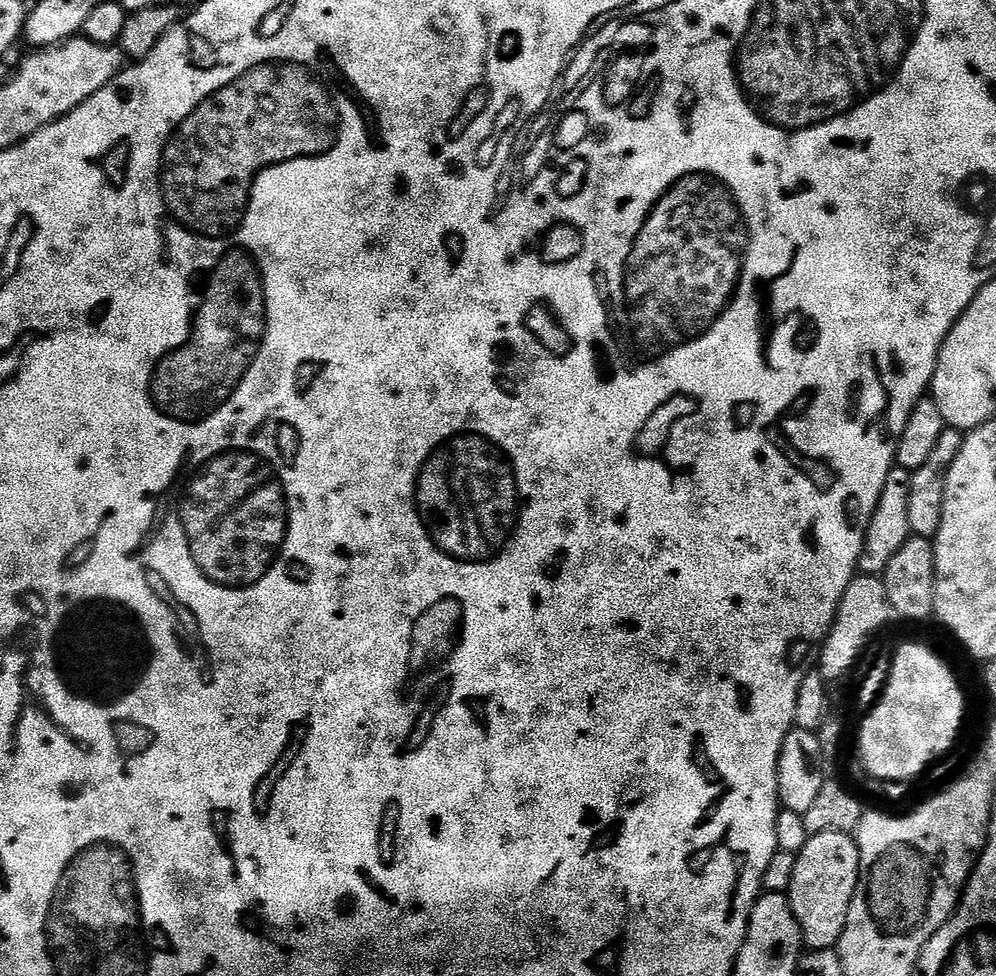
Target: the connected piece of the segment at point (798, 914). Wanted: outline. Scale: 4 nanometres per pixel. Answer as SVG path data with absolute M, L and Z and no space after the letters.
M846 832L809 836L806 846L796 853L794 878L790 878L786 895L800 927L800 938L805 949L817 952L835 949L839 945L850 914L850 902L858 886L859 873L858 846Z

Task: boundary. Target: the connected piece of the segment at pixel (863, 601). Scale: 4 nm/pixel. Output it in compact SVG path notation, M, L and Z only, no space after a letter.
M863 574L853 576L850 586L846 586L846 594L842 594L842 602L836 611L832 629L828 632L824 643L820 645L818 671L822 679L825 682L840 681L840 672L844 672L848 664L852 664L856 648L864 644L865 638L877 635L881 631L880 627L887 622L888 616L890 617L890 609L883 579L880 576Z

